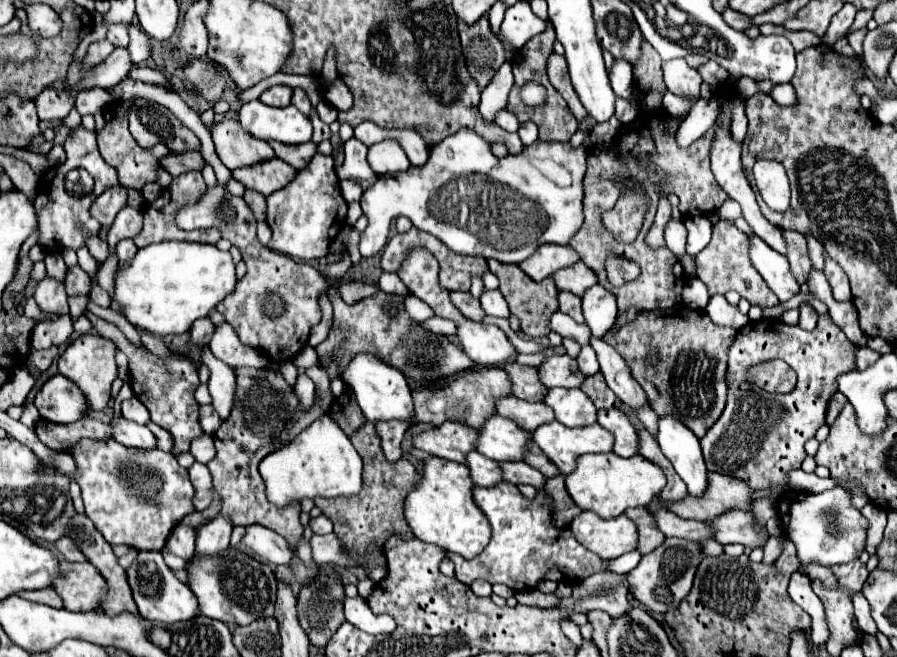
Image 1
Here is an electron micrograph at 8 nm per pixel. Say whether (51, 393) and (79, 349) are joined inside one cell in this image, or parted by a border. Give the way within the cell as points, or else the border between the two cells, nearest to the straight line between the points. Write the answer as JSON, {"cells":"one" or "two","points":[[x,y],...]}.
{"cells":"two","points":[[58,374],[65,375],[79,389],[83,390],[91,414]]}

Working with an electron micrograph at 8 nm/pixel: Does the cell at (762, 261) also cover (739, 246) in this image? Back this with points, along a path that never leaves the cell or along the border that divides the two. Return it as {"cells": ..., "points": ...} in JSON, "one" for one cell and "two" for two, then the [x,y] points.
{"cells":"two","points":[[749,236],[751,263],[759,271],[764,282],[775,293],[776,298],[779,298],[780,302]]}

